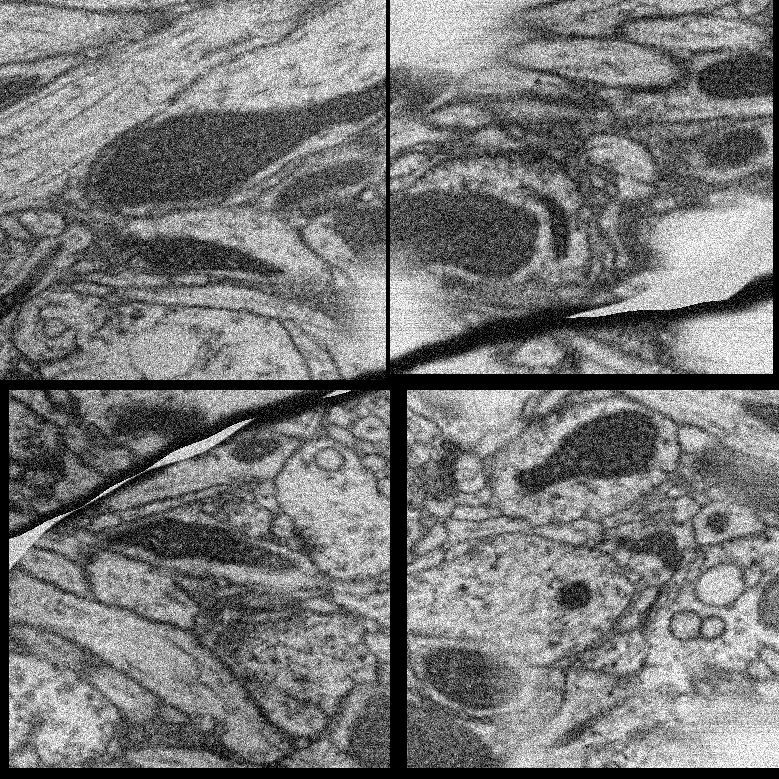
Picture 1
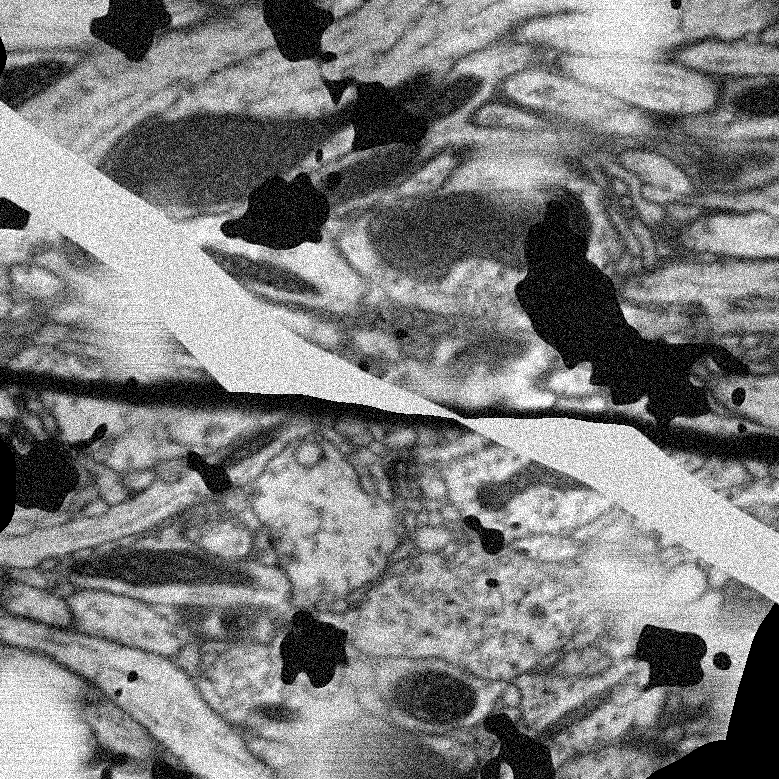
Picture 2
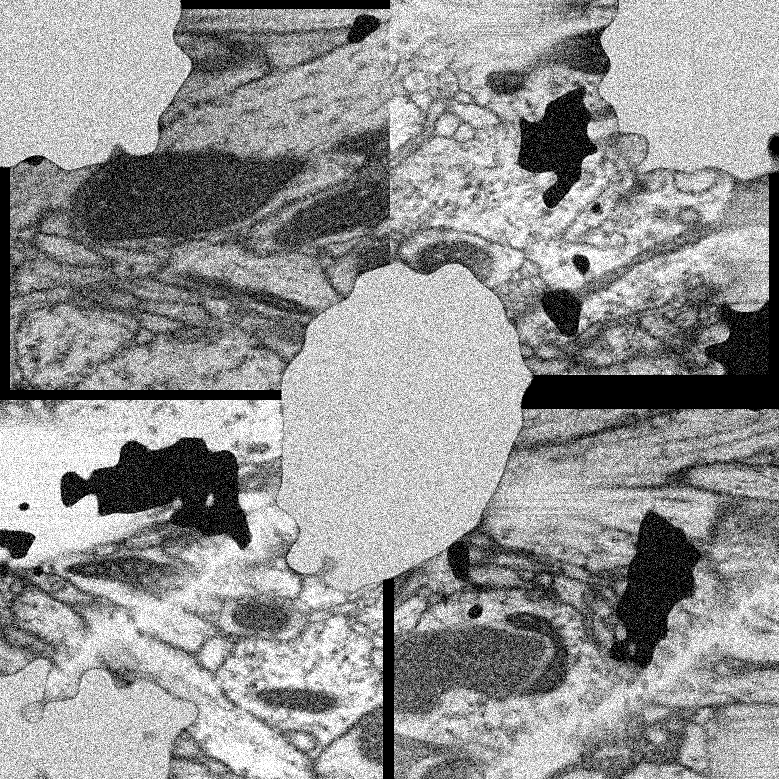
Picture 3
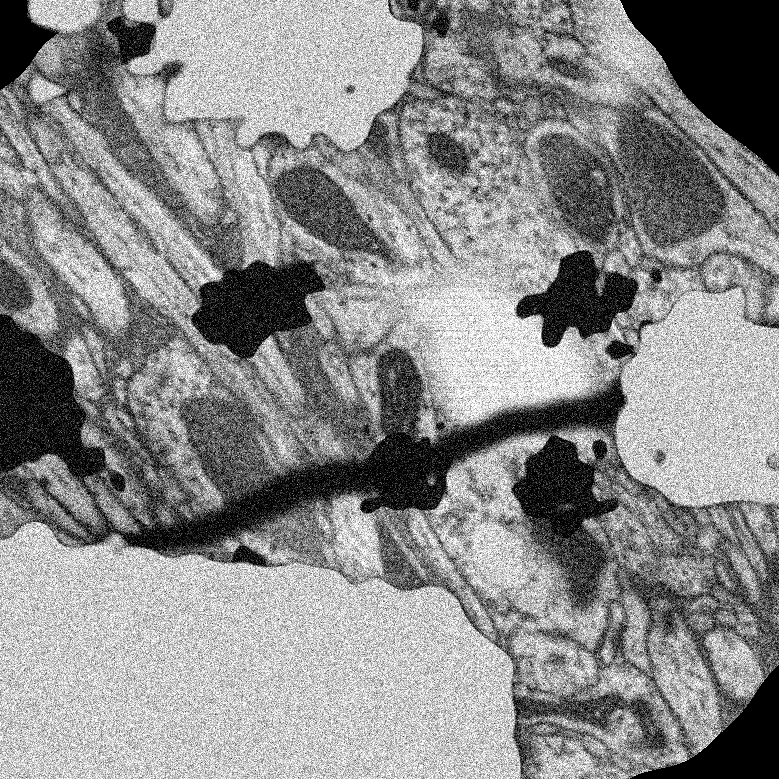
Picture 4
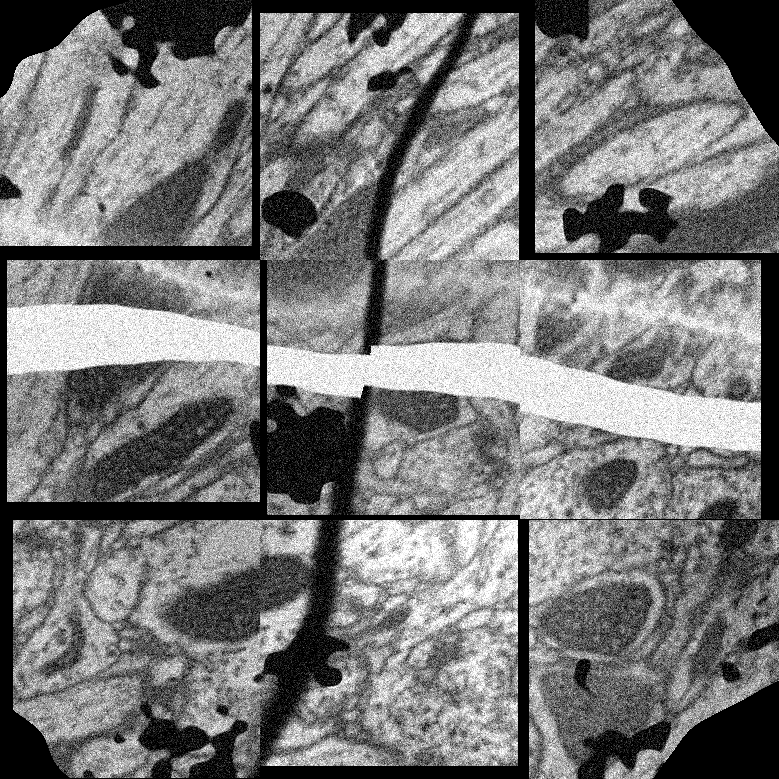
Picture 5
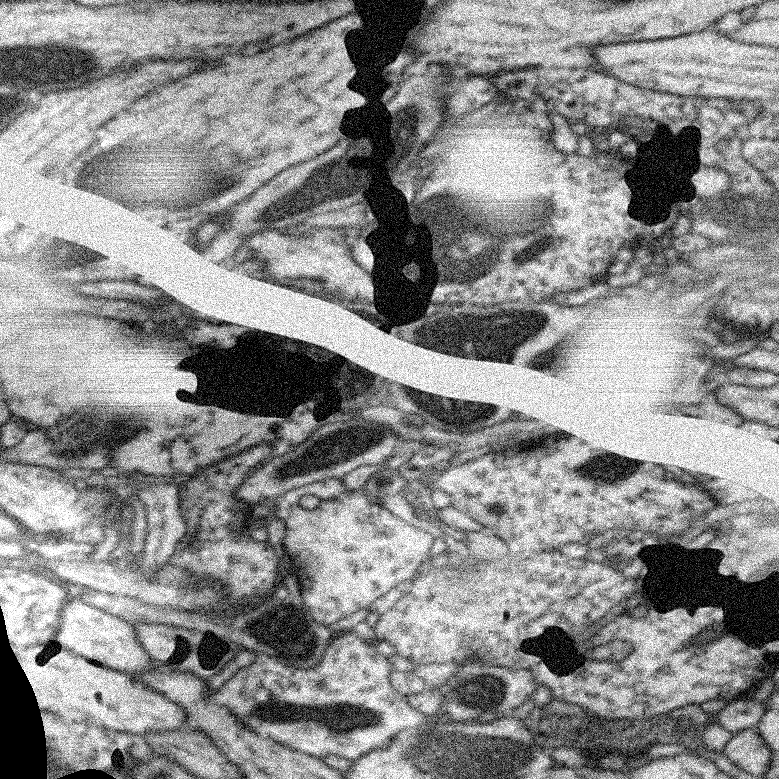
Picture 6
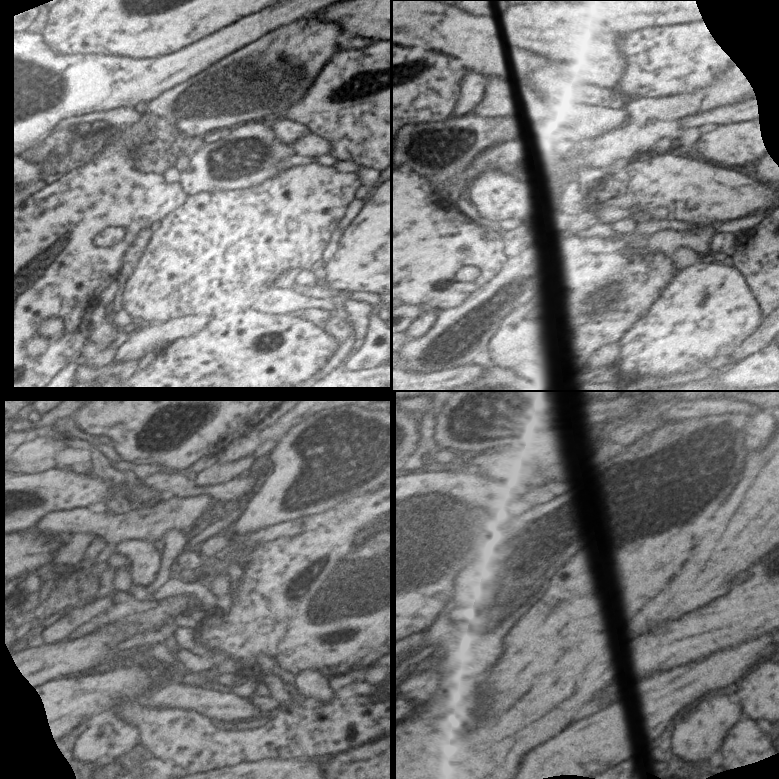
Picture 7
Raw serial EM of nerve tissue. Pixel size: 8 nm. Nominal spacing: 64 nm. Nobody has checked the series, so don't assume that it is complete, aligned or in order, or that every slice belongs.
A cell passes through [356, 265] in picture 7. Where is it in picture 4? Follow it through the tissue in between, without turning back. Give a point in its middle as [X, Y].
[522, 527]

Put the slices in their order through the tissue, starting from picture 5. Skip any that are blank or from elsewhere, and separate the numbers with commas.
5, 4, 1, 2, 3, 7, 6

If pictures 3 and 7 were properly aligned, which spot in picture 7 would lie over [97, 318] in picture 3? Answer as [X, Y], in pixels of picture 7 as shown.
[676, 353]

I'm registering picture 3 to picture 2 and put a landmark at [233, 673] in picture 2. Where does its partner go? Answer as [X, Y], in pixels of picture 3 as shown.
[253, 664]

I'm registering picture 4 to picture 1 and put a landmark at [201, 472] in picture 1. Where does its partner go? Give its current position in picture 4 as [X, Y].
[584, 433]

